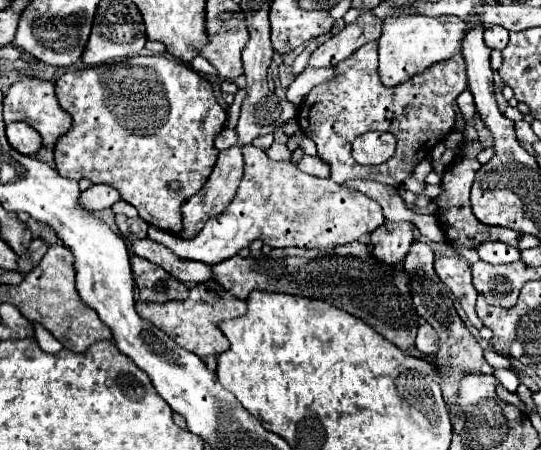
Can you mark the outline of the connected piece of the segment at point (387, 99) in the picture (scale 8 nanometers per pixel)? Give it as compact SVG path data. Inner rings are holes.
M370 41L354 51L346 61L340 61L334 67L334 79L316 85L308 93L304 105L298 109L296 121L302 127L302 133L316 143L318 155L332 167L332 181L346 183L350 179L370 179L400 187L402 181L412 175L414 167L432 153L434 145L454 131L454 101L468 87L468 83L462 57L458 55L450 61L432 65L394 89L386 89L378 77L376 51L378 41ZM366 131L388 131L398 139L394 157L374 171L364 171L364 167L358 165L350 153L352 141Z

